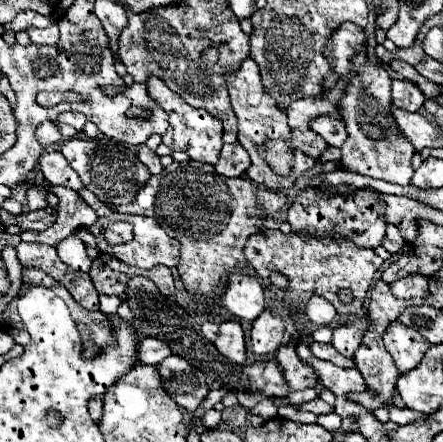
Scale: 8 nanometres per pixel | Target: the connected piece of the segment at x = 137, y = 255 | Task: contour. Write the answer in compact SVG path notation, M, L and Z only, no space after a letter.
M132 216L130 224L134 226L134 238L118 246L110 246L106 242L99 222L86 228L96 236L100 252L114 254L130 266L154 268L158 264L164 264L168 268L176 268L180 258L180 246L162 230L162 226L158 226L158 222L154 222L154 218Z

